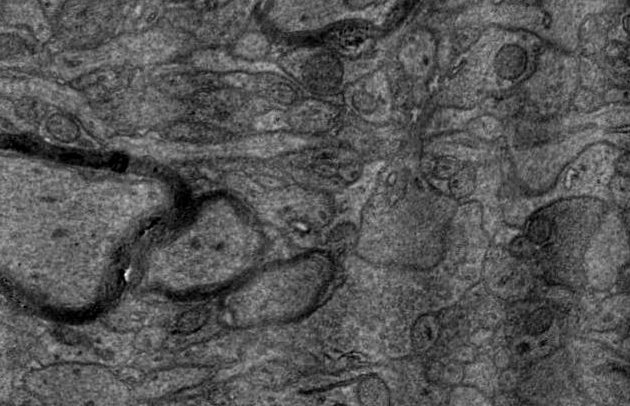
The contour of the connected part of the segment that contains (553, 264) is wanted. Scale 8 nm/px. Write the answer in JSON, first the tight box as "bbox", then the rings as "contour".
{"bbox":[523,197,608,288],"contour":[[[574,197],[556,201],[528,218],[523,236],[534,249],[534,256],[541,261],[545,277],[571,288],[587,287],[583,256],[608,207],[596,198]]]}

